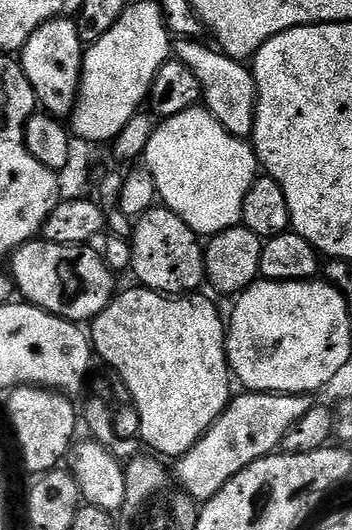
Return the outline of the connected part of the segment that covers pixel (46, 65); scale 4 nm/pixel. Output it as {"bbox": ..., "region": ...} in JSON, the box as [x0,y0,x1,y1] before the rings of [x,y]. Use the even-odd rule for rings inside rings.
{"bbox":[19,18,83,118],"region":[[[73,18],[48,20],[27,38],[21,47],[19,59],[31,90],[35,90],[37,103],[48,115],[58,118],[72,117],[77,92],[81,88],[81,61],[83,45],[79,38],[77,21]]]}

